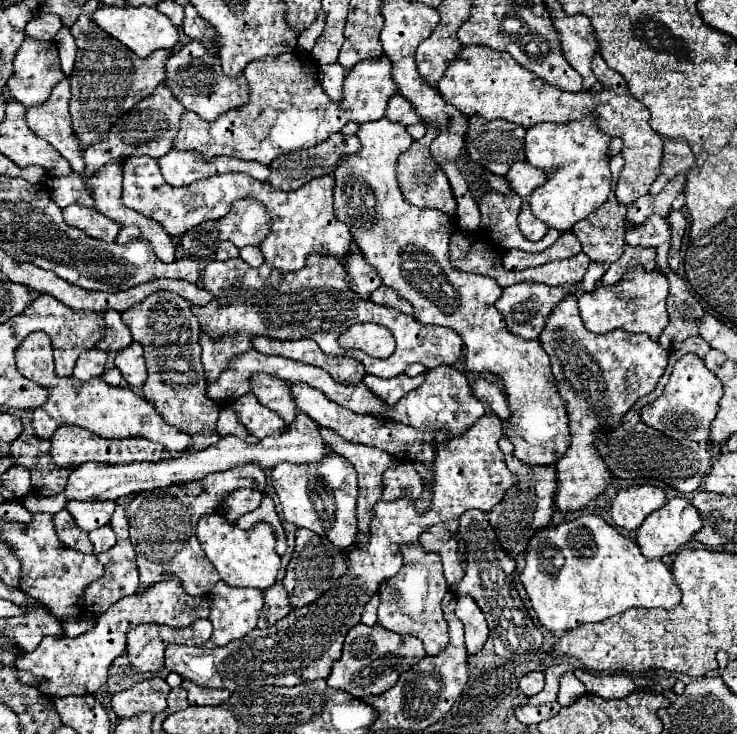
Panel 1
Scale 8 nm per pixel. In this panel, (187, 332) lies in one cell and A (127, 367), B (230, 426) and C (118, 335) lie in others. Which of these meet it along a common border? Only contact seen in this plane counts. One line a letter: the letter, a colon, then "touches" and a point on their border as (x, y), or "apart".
A: touches (143, 359)
B: touches (217, 422)
C: touches (127, 326)

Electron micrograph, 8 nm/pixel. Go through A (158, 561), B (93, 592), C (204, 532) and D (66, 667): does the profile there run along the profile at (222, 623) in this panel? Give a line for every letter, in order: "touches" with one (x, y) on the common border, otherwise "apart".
A: touches (213, 587)
B: apart
C: touches (239, 587)
D: touches (208, 606)

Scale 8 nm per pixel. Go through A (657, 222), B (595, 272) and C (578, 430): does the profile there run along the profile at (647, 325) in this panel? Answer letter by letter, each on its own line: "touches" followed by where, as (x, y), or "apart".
A: touches (664, 274)
B: touches (591, 290)
C: touches (612, 329)

